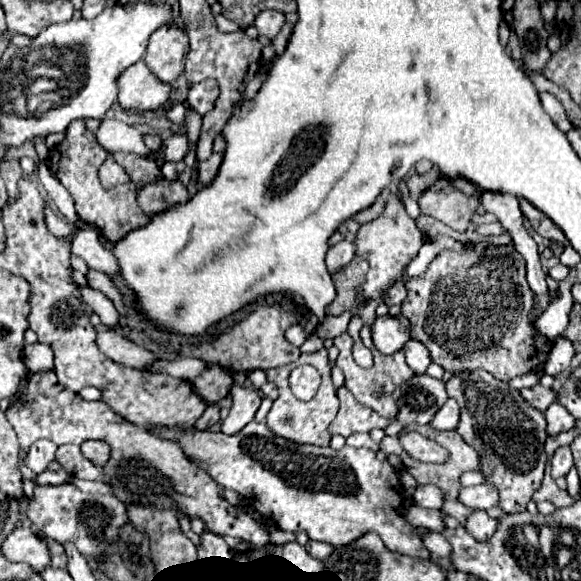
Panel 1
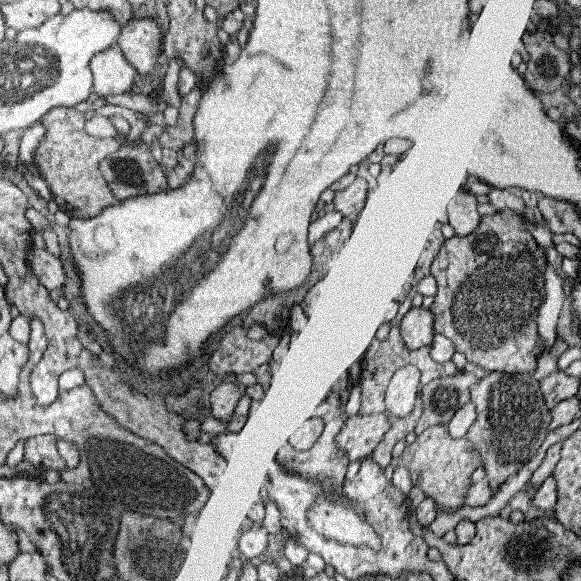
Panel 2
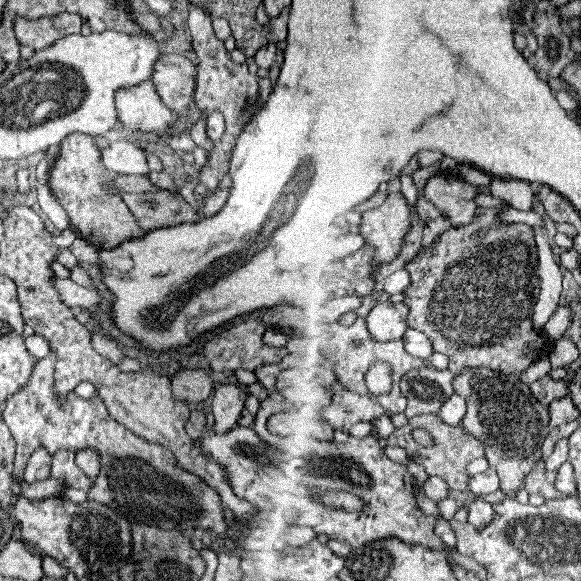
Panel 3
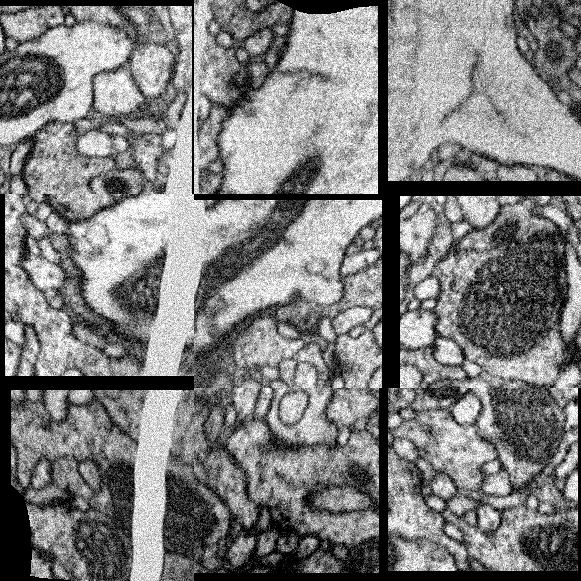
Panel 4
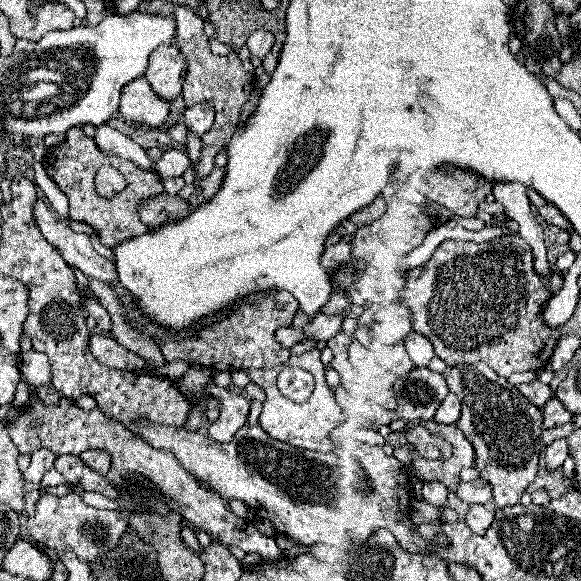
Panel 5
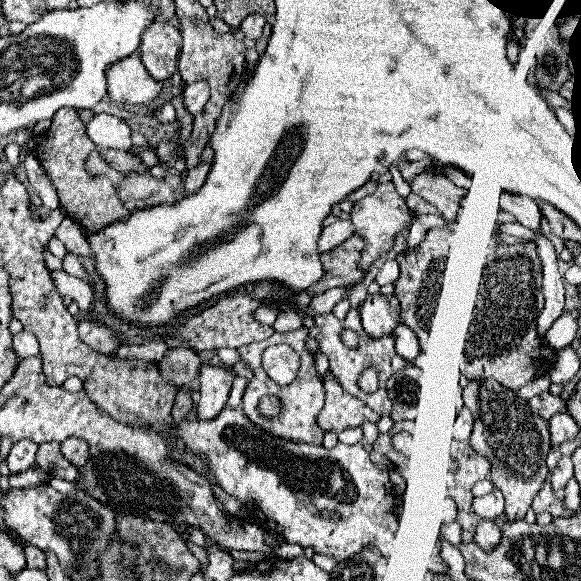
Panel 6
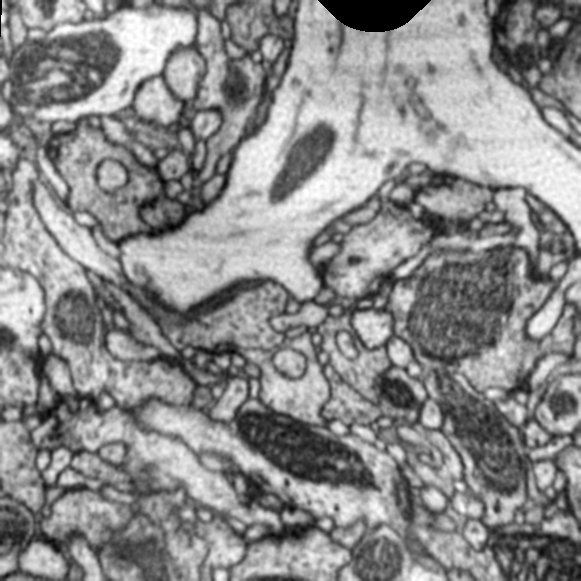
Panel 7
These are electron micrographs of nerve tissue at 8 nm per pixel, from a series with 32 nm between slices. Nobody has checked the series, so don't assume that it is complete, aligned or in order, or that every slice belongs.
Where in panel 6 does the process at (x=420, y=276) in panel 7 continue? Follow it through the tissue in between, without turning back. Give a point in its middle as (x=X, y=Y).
(x=493, y=330)

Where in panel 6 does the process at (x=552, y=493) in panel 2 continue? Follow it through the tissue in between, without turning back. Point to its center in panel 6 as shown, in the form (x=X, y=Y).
(x=573, y=491)

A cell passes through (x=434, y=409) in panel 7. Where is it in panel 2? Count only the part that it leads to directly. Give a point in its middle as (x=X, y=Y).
(x=461, y=422)

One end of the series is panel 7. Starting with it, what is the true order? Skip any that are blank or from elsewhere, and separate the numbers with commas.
7, 5, 1, 6, 3, 4, 2

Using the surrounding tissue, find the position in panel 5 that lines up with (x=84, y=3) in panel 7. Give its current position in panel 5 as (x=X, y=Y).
(x=71, y=12)

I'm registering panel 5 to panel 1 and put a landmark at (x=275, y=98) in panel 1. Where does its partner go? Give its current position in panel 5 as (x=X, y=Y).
(x=267, y=116)

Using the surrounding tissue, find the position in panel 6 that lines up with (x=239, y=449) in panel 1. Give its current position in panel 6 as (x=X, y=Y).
(x=223, y=443)

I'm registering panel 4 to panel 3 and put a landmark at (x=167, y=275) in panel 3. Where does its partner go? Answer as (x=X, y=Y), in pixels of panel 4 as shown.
(x=144, y=248)

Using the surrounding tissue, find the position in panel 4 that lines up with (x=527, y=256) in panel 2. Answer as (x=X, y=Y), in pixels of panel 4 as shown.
(x=549, y=245)

